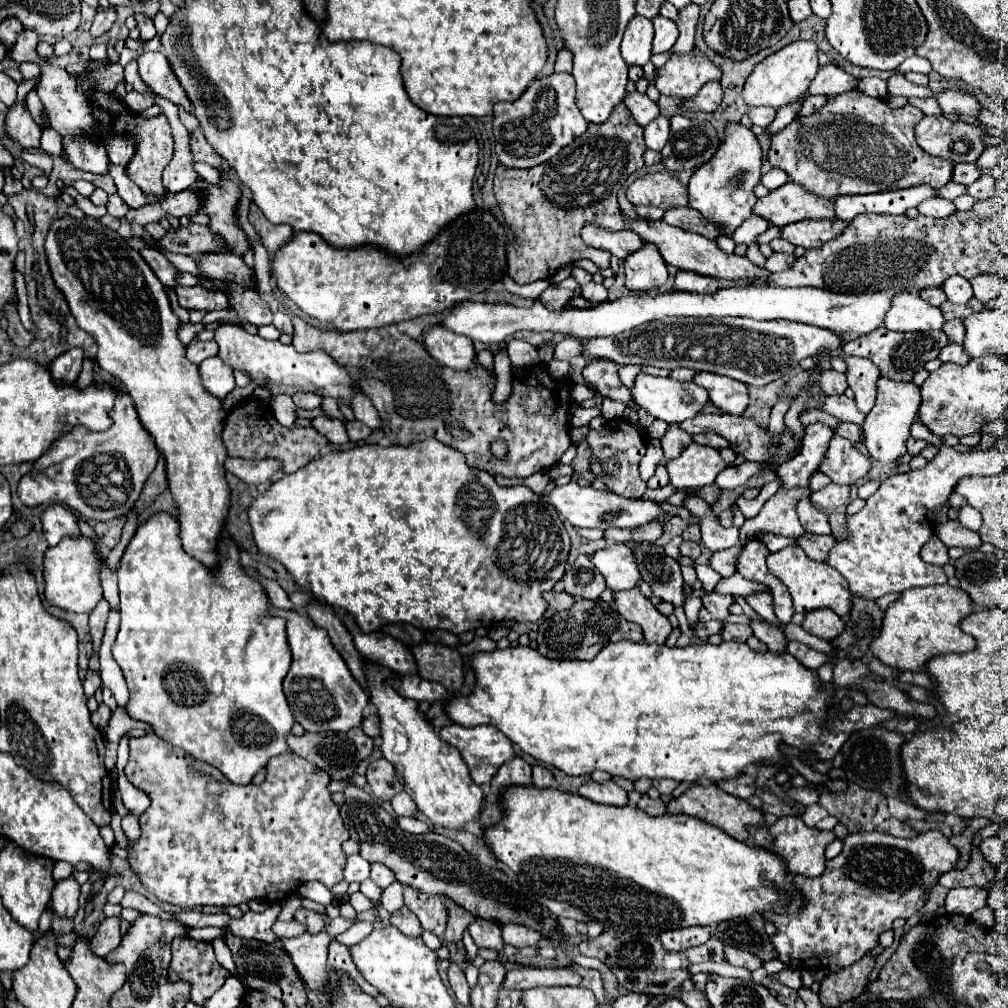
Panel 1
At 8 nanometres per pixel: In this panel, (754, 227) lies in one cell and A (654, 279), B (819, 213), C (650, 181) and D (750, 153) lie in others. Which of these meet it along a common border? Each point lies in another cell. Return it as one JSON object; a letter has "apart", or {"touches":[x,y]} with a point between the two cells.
{"A":"apart","B":{"touches":[762,217]},"C":"apart","D":{"touches":[740,224]}}

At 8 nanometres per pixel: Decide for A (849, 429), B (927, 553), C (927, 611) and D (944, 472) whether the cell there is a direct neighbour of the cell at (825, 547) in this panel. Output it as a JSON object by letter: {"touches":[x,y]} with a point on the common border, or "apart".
{"A":"apart","B":"apart","C":"apart","D":{"touches":[831,550]}}

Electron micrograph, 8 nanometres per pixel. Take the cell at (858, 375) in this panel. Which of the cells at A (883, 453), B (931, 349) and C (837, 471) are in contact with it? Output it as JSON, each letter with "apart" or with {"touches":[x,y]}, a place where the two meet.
{"A":{"touches":[876,395]},"B":{"touches":[868,359]},"C":"apart"}

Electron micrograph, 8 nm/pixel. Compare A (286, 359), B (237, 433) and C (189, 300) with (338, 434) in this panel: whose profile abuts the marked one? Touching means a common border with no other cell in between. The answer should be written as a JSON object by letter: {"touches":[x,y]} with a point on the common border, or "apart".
{"A":"apart","B":{"touches":[320,433]},"C":"apart"}

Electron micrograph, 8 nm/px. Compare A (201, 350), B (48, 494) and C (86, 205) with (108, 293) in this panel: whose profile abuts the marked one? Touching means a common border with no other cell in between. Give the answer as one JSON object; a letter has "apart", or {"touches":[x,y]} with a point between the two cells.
{"A":{"touches":[187,357]},"B":{"touches":[143,424]},"C":{"touches":[92,217]}}

